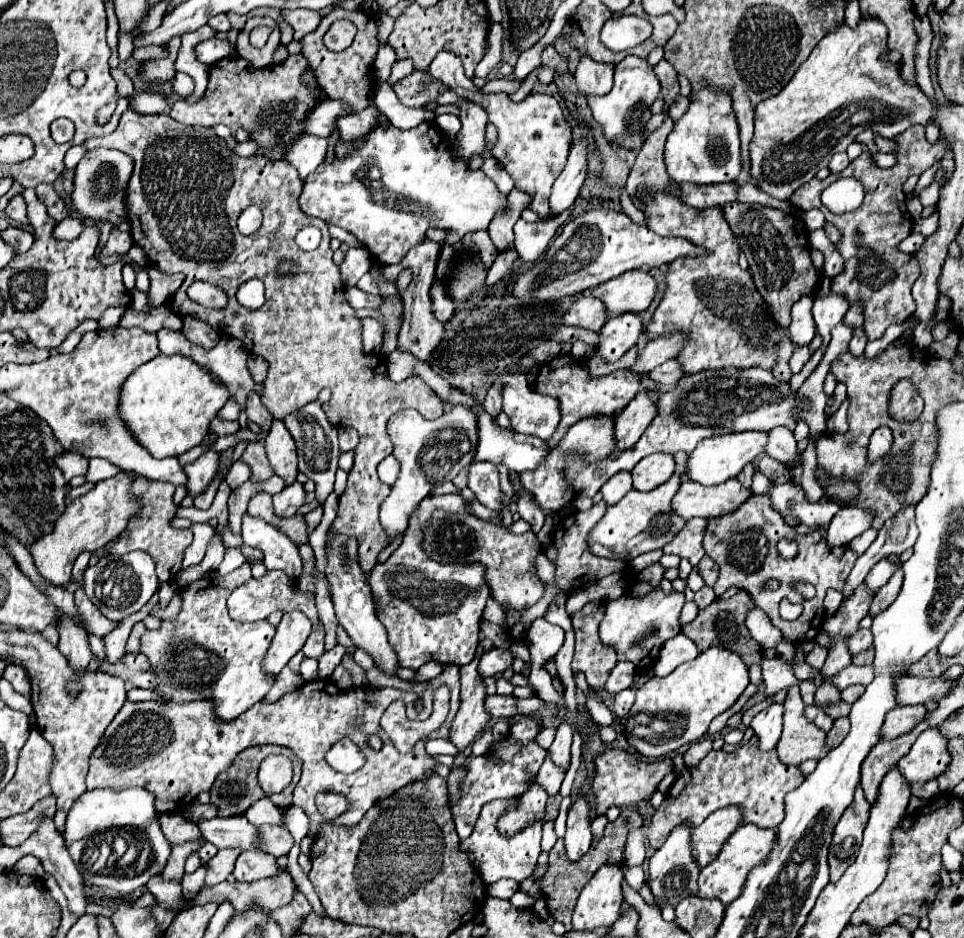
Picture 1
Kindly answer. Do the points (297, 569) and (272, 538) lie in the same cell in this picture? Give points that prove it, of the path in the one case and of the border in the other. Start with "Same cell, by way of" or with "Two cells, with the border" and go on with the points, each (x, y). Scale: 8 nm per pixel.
Same cell, by way of (296, 564)

